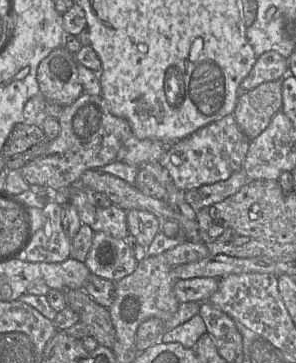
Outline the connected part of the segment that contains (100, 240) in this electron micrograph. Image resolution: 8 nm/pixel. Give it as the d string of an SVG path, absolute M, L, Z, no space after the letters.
M94 232L84 263L92 274L117 282L133 273L138 261L125 239L114 238L104 232Z

